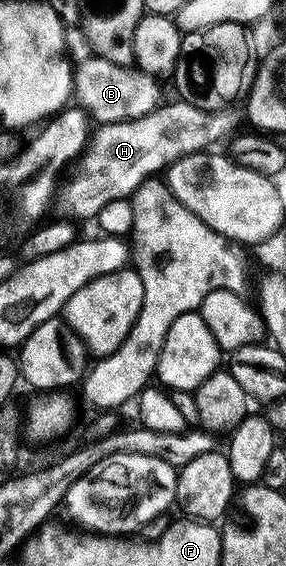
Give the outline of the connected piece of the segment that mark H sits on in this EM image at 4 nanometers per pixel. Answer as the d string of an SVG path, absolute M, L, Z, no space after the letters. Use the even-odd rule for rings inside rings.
M175 100L173 104L156 107L144 117L100 125L73 164L77 165L65 186L63 202L73 214L71 216L94 219L105 204L130 197L143 181L156 175L153 173L166 169L186 153L198 153L210 147L207 145L213 143L219 134L211 126L211 118L208 111Z

